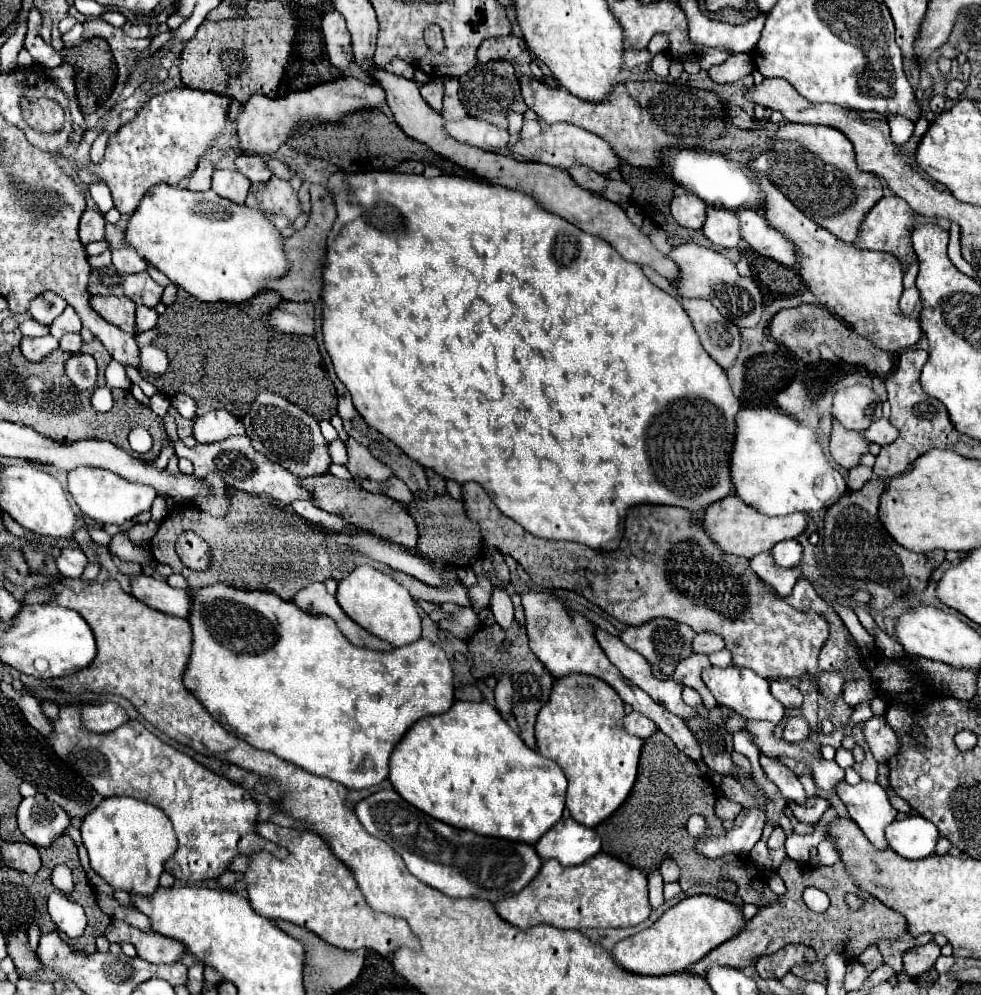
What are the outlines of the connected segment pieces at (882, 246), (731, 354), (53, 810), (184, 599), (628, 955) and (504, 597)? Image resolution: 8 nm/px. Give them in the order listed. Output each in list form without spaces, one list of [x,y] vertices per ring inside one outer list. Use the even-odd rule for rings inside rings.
[[[883,197],[875,209],[865,217],[859,233],[859,241],[855,243],[861,249],[875,249],[875,251],[887,251],[893,253],[897,259],[911,263],[915,259],[913,247],[909,241],[909,233],[913,229],[913,219],[917,219],[917,213],[911,211],[911,207],[901,197]]]
[[[683,299],[683,307],[691,317],[705,351],[717,361],[719,367],[733,367],[741,349],[739,327],[727,321],[707,299]]]
[[[41,793],[25,797],[17,809],[19,831],[35,847],[49,847],[57,837],[65,833],[69,821],[69,815]]]
[[[147,575],[131,577],[131,595],[165,615],[181,619],[189,619],[191,615],[191,593],[187,589],[173,589],[161,579],[153,579]]]
[[[695,895],[665,911],[649,929],[619,941],[611,949],[611,957],[621,969],[635,975],[641,973],[661,977],[669,973],[681,973],[689,965],[703,959],[711,949],[715,949],[723,941],[729,941],[743,927],[745,919],[737,907],[711,895]]]
[[[495,589],[491,595],[491,611],[499,623],[501,629],[509,629],[513,623],[513,603],[507,593],[501,589]]]

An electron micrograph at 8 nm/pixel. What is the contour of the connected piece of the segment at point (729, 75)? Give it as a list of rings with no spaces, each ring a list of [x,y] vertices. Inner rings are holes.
[[[733,53],[725,63],[713,65],[707,73],[715,83],[739,81],[753,73],[753,57],[751,53]]]

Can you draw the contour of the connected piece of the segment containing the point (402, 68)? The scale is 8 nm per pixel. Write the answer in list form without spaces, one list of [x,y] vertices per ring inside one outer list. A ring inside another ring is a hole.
[[[395,59],[395,61],[389,63],[389,65],[393,67],[393,73],[395,73],[395,75],[403,75],[403,77],[407,77],[407,79],[413,79],[413,65],[409,65],[409,63],[401,61],[401,59]]]

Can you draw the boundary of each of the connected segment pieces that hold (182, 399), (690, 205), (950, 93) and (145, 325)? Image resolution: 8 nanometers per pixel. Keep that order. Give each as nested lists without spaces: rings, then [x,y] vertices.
[[[175,395],[171,397],[171,405],[187,419],[193,419],[195,413],[197,413],[197,403],[195,399],[191,399],[189,395]]]
[[[685,193],[681,197],[673,197],[671,215],[683,227],[701,229],[705,219],[707,219],[707,205],[699,197],[695,197],[691,193]]]
[[[953,79],[953,81],[949,81],[949,85],[947,85],[947,89],[945,89],[945,95],[947,95],[949,99],[959,99],[959,97],[963,95],[963,91],[965,91],[965,83]]]
[[[137,307],[137,319],[135,319],[135,335],[145,333],[149,329],[155,327],[157,323],[157,311],[149,309],[149,307]]]

